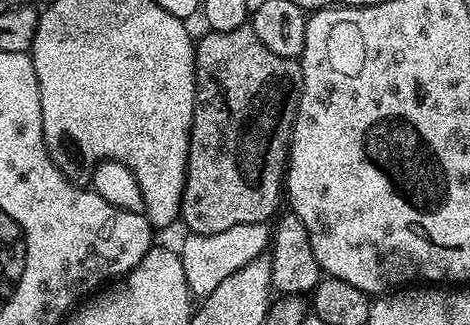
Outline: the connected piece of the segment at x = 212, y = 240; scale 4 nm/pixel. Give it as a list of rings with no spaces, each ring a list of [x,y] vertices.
[[[251,224],[250,226],[234,226],[230,230],[222,230],[222,234],[185,235],[185,240],[178,245],[182,270],[186,274],[189,293],[193,297],[203,298],[216,289],[230,274],[242,270],[254,258],[265,255],[270,248],[270,228],[268,224]]]

